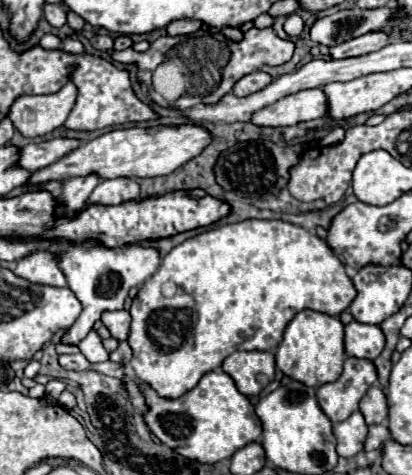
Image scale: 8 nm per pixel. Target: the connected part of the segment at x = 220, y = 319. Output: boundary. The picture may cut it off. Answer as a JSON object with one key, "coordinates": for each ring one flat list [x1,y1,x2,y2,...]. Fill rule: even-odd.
{"coordinates":[[242,220,196,234,164,256,160,270,144,282,140,294,130,306,132,328,128,344,132,346,132,370,140,382,148,382,160,396,178,398,192,390,198,380,222,364,234,350,270,350,282,340,288,322,300,310,316,310,328,316,340,316,352,300,356,288,348,278,340,258,328,244,310,230,284,220],[170,280,178,284,172,298,164,298,160,288]]}

